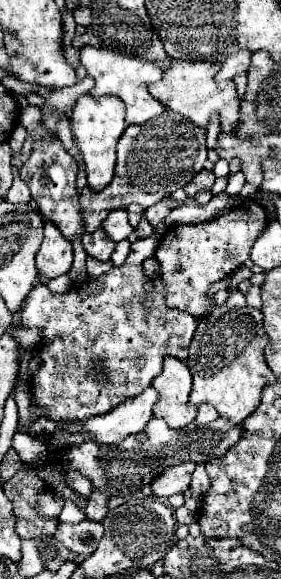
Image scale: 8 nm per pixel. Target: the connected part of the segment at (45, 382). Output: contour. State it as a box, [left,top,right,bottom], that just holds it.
[20,236,198,422]

